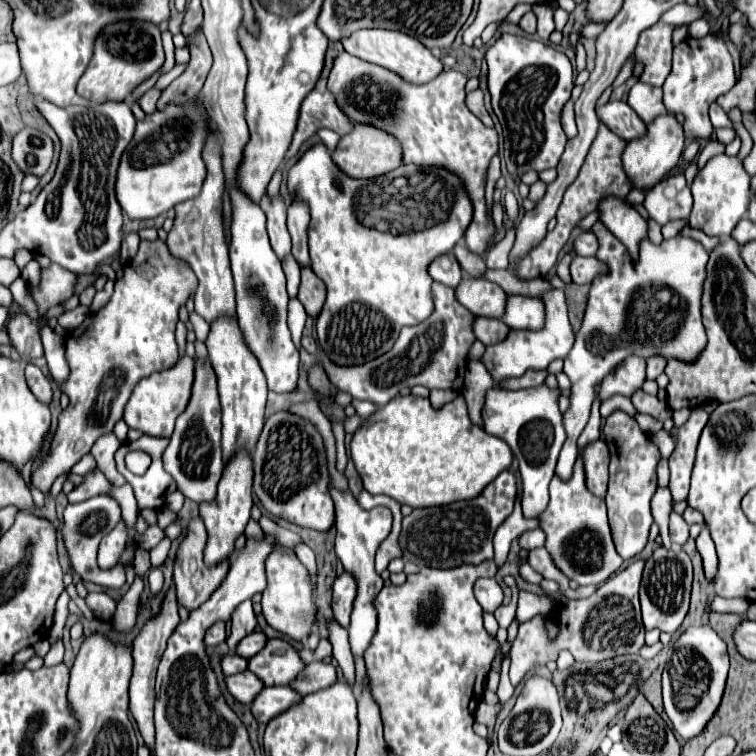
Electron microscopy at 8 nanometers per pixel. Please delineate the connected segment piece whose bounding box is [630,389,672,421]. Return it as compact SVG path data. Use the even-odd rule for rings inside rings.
M638 389L638 391L630 397L630 401L632 401L632 405L636 407L636 411L640 411L640 413L648 413L648 415L660 419L660 421L664 421L664 419L672 413L670 407L668 407L666 403L658 401L658 397L654 397L654 395L644 393L642 389Z

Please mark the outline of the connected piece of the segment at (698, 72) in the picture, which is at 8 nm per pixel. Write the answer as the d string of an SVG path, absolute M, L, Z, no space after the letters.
M712 33L702 39L688 37L674 47L672 71L664 83L664 107L668 109L668 113L686 115L686 139L710 139L712 123L708 117L708 107L712 101L718 99L718 95L726 93L734 83L734 63L724 39Z

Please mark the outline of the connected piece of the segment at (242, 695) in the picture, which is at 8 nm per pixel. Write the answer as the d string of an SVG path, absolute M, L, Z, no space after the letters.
M242 671L242 673L226 677L226 689L236 701L248 705L264 689L264 685L250 671Z

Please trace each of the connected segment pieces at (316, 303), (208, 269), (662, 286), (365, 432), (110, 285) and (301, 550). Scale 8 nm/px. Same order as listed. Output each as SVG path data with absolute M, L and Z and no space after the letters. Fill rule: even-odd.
M304 265L302 267L302 281L300 281L300 289L298 289L298 299L302 301L306 313L316 319L316 315L320 313L320 307L324 305L326 293L324 293L324 283L314 275L314 271Z
M210 133L206 137L202 157L206 163L206 179L202 183L202 191L196 199L188 199L174 207L176 219L168 233L166 245L174 257L190 263L192 271L196 273L198 277L198 289L196 289L196 299L194 299L196 313L202 315L210 323L210 319L216 319L220 315L234 315L236 303L234 303L234 283L232 283L232 273L230 273L224 217L222 217L224 171L222 171L222 161L220 161L220 143L216 135Z
M594 223L592 233L600 243L596 259L606 263L608 273L594 277L590 283L582 321L582 327L586 327L586 359L580 353L568 353L564 359L562 371L572 377L572 399L568 413L564 413L568 439L556 465L556 475L562 479L572 475L572 467L578 457L576 441L590 415L594 385L602 383L608 371L618 367L628 355L640 355L644 359L662 355L664 359L694 363L706 347L706 333L700 319L700 299L702 285L706 281L708 251L702 243L690 237L664 239L660 245L654 245L650 239L642 239L638 259L634 261L626 247L604 227L604 223Z
M412 393L404 397L396 395L386 407L378 409L362 421L350 441L350 457L368 493L388 495L400 505L410 505L412 509L472 499L486 487L486 483L492 483L496 475L500 475L512 463L512 451L502 439L488 435L484 429L472 425L460 395L442 409L434 409L430 399L416 397Z
M108 280L103 288L103 290L97 292L94 296L93 302L90 306L90 310L92 312L96 312L101 309L106 303L109 301L110 297L114 292L114 284L113 280Z
M298 543L298 545L292 547L292 551L296 553L296 557L298 557L304 565L308 565L308 569L310 569L310 577L312 577L312 583L316 585L316 561L314 561L314 553L312 553L312 549L310 549L308 545L304 545L304 543Z

